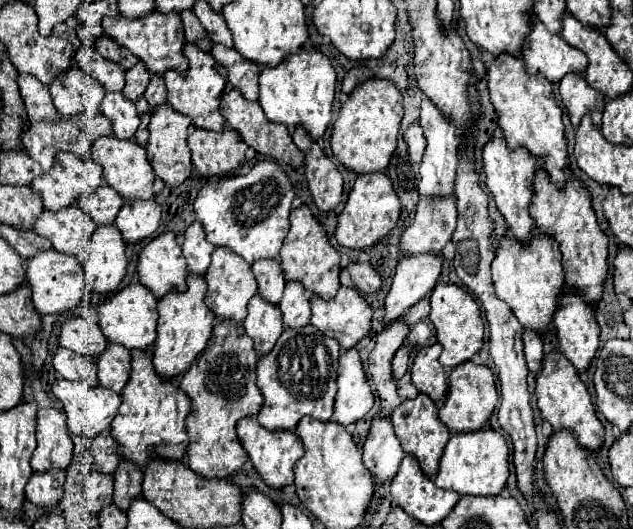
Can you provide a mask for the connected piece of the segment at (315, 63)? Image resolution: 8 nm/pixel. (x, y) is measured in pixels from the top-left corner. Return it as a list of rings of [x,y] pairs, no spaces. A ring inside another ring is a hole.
[[[301,49],[295,55],[289,55],[275,69],[265,67],[259,75],[259,105],[265,111],[265,117],[273,123],[287,127],[301,125],[313,141],[319,141],[327,131],[331,121],[331,107],[335,99],[337,75],[331,67],[331,61],[317,49]]]

